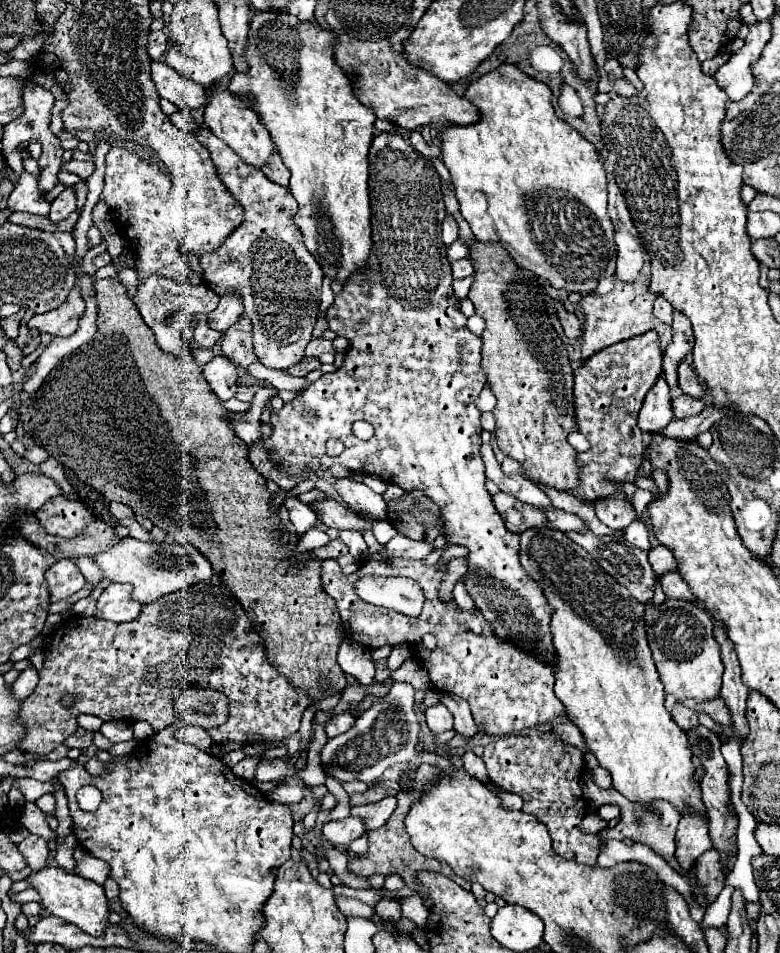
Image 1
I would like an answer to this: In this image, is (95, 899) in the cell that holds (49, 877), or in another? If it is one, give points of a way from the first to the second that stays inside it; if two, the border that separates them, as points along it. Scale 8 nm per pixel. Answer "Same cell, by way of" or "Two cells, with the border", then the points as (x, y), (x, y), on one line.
Same cell, by way of (64, 894), (86, 896)

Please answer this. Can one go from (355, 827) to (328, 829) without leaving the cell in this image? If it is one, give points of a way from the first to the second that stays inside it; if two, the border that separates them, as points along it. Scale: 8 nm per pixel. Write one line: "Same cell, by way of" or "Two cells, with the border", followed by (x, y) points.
Same cell, by way of (347, 829), (337, 832)

